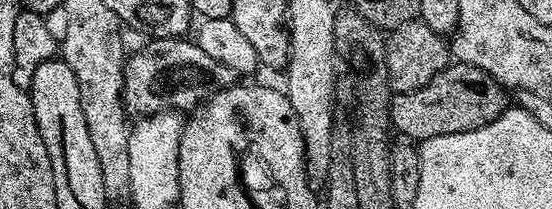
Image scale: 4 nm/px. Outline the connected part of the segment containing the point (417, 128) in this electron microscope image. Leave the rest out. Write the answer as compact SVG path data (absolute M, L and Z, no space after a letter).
M455 62L419 91L394 93L390 99L390 125L406 139L422 142L431 137L467 133L495 121L508 107L505 90L485 71Z

